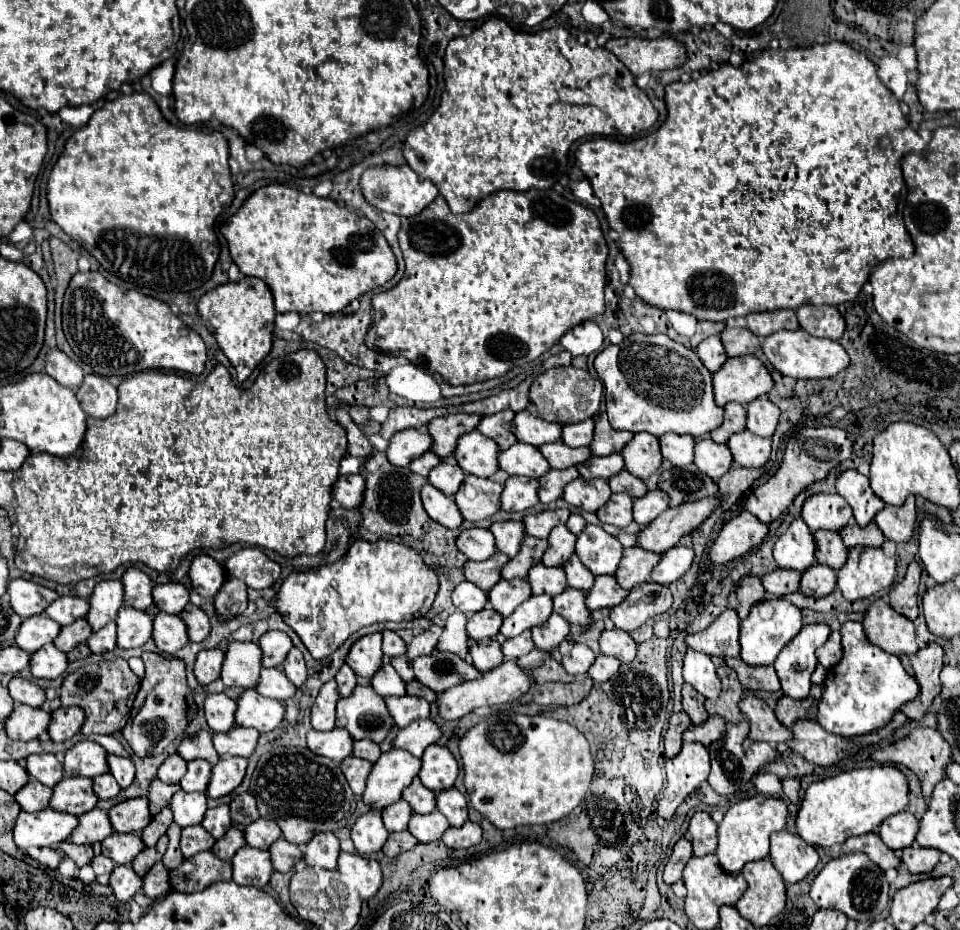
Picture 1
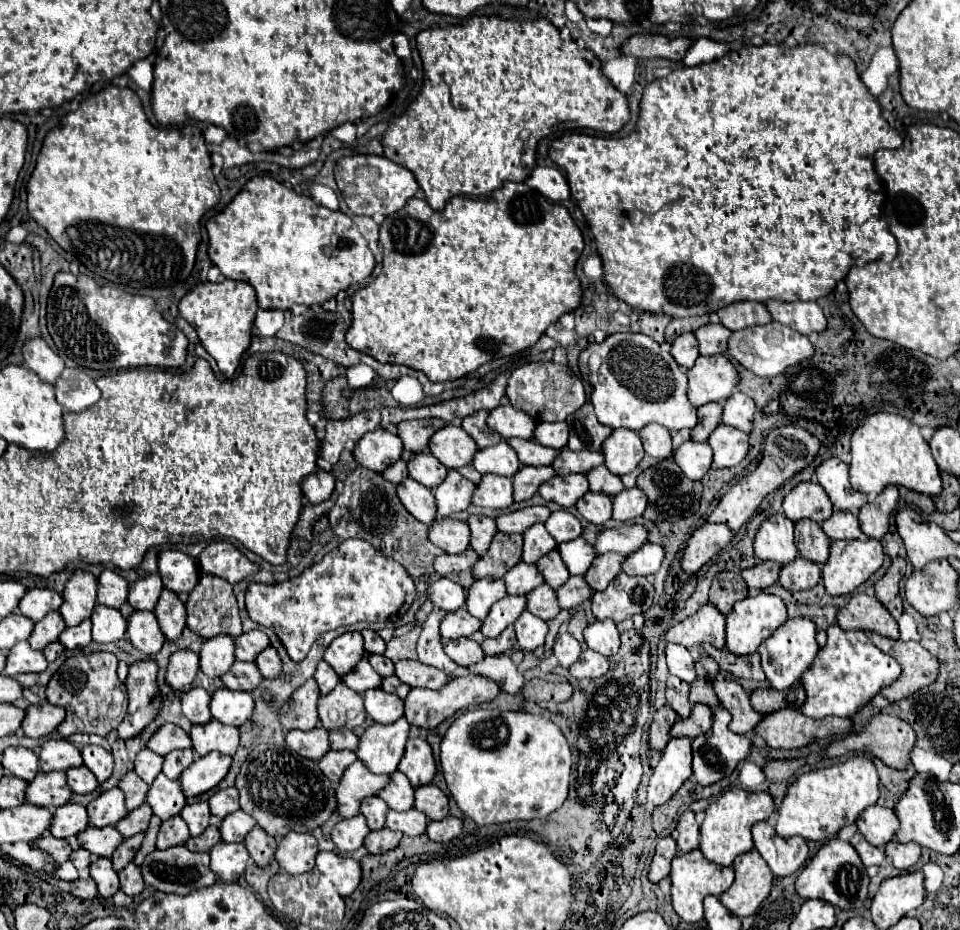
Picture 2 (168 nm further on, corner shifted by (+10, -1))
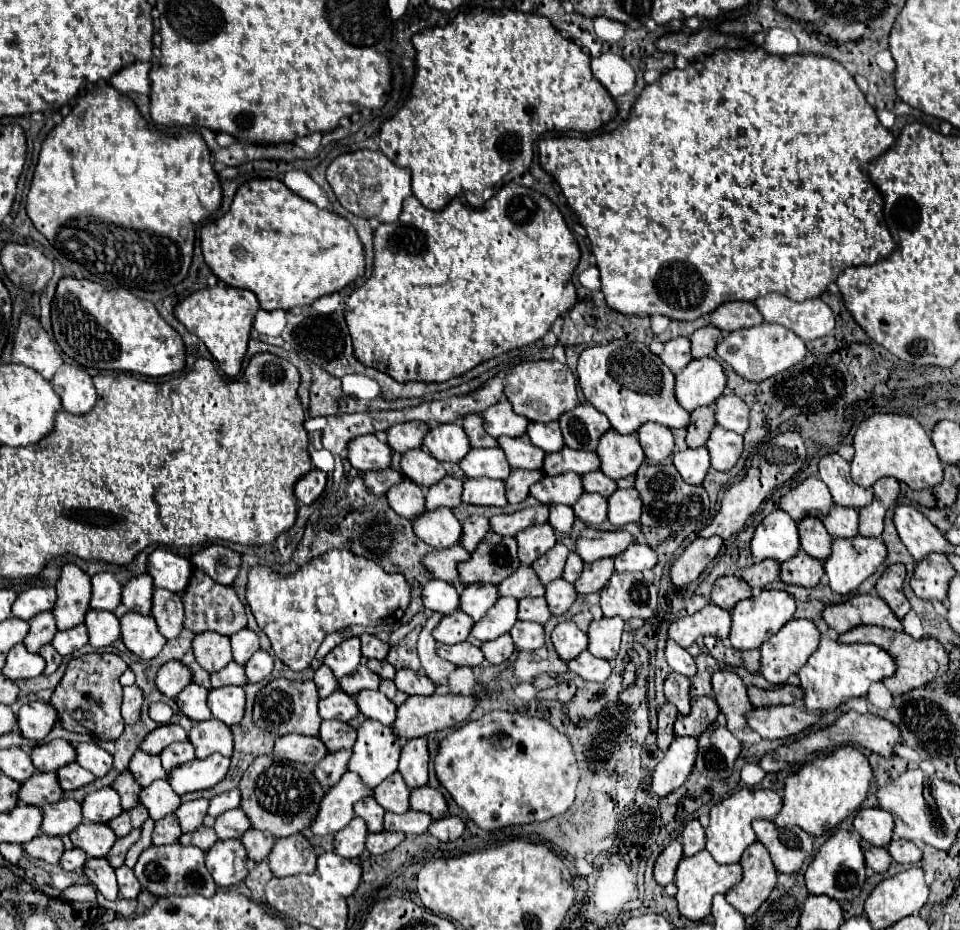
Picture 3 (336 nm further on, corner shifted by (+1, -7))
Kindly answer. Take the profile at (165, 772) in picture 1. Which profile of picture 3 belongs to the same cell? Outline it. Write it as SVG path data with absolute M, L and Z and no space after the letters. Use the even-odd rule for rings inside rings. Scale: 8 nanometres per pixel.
M136 751L136 755L130 761L130 773L134 779L142 785L148 787L156 779L166 779L168 773L164 771L160 757L158 755L148 755L144 751Z

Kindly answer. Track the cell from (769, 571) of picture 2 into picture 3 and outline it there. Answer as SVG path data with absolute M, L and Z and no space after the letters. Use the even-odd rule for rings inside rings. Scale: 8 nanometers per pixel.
M760 561L752 567L746 567L740 571L740 577L752 587L752 589L764 589L768 583L776 581L780 577L780 563L776 561Z

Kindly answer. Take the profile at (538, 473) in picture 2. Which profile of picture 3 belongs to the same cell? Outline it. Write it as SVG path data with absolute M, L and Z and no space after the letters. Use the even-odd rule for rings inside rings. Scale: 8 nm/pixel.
M512 469L512 475L506 479L508 487L508 503L522 503L530 495L530 487L540 483L546 477L544 471L524 471Z

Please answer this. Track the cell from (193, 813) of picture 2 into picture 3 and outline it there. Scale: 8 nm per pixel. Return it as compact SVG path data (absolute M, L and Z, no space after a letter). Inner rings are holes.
M196 799L190 803L182 803L176 811L176 817L180 819L180 827L184 833L196 831L208 813L208 801L206 799Z

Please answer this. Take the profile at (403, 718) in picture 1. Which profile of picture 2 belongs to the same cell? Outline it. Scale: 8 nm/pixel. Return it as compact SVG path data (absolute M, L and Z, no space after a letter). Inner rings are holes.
M369 689L363 693L365 711L377 723L393 723L403 717L403 699L383 689Z

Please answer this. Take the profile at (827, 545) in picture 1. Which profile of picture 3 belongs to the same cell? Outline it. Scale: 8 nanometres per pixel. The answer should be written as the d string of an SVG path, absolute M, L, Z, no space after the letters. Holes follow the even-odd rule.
M818 517L802 519L798 523L798 533L800 533L800 547L810 557L824 563L832 555L832 537L828 535L822 519Z

